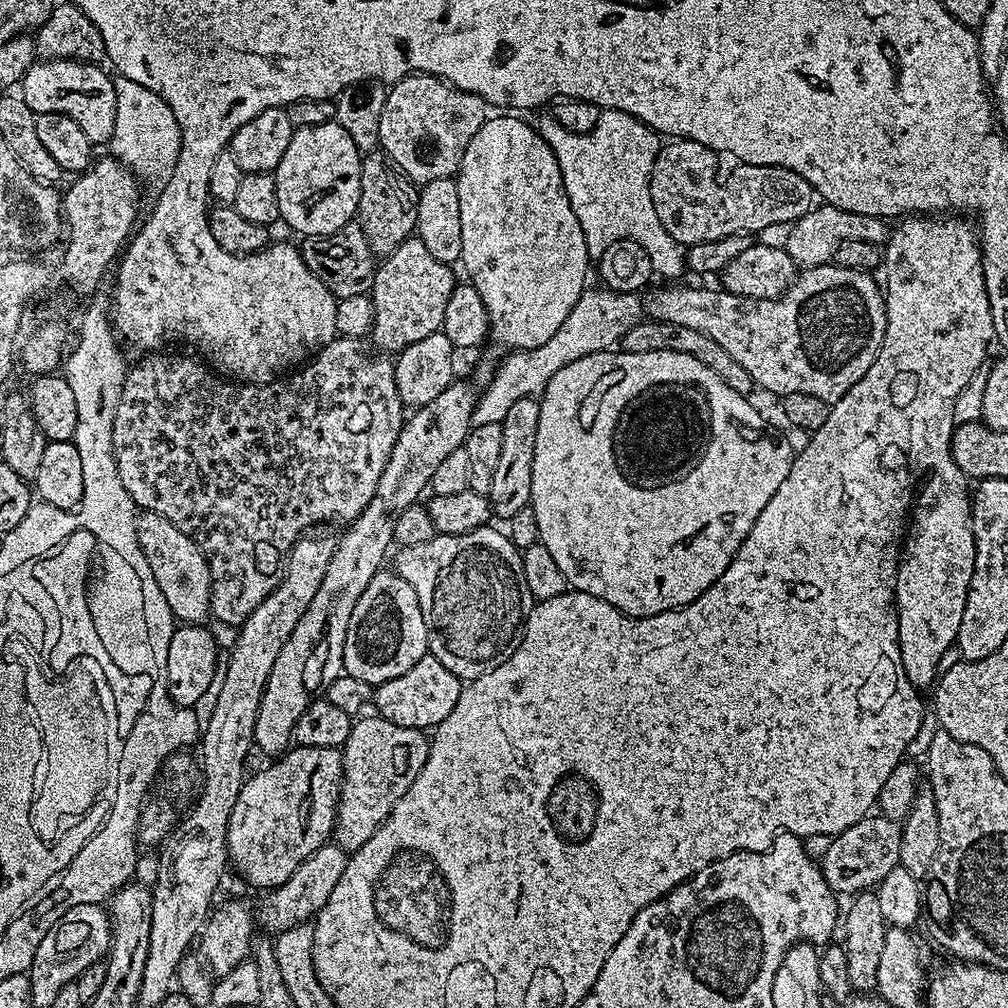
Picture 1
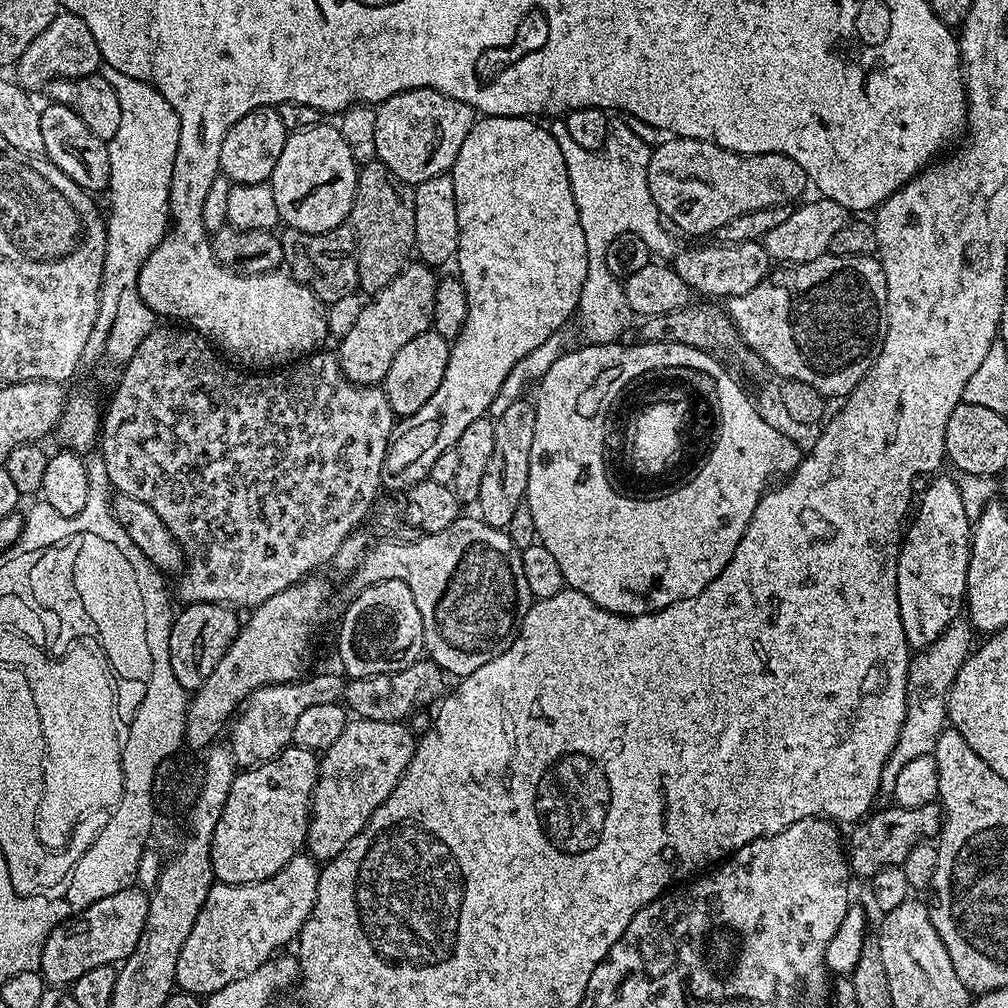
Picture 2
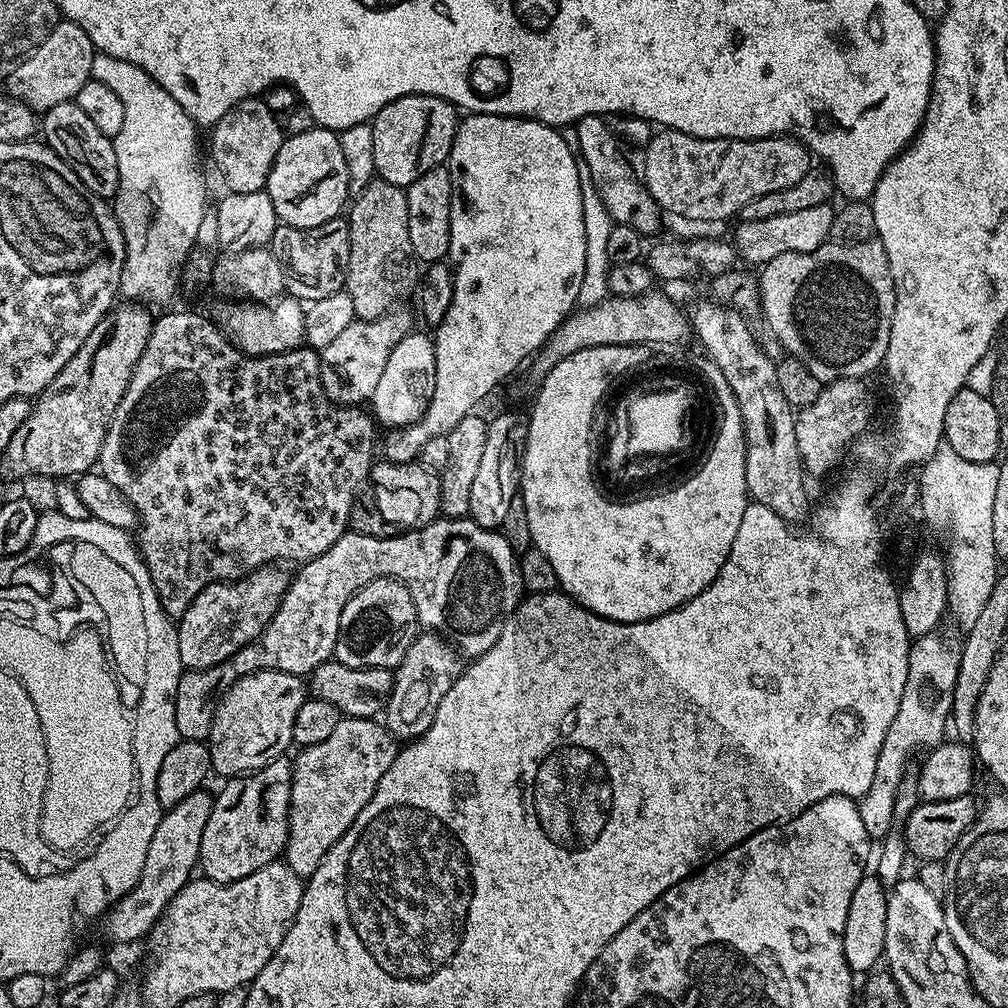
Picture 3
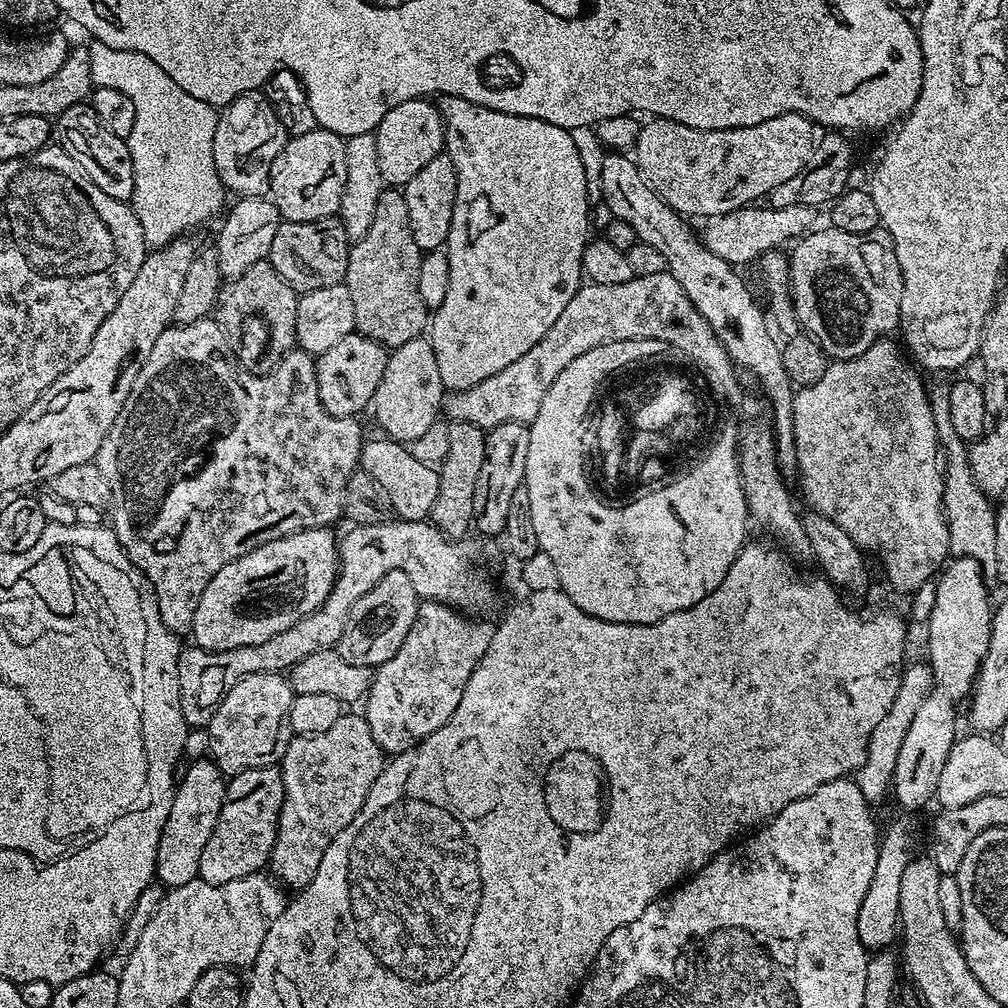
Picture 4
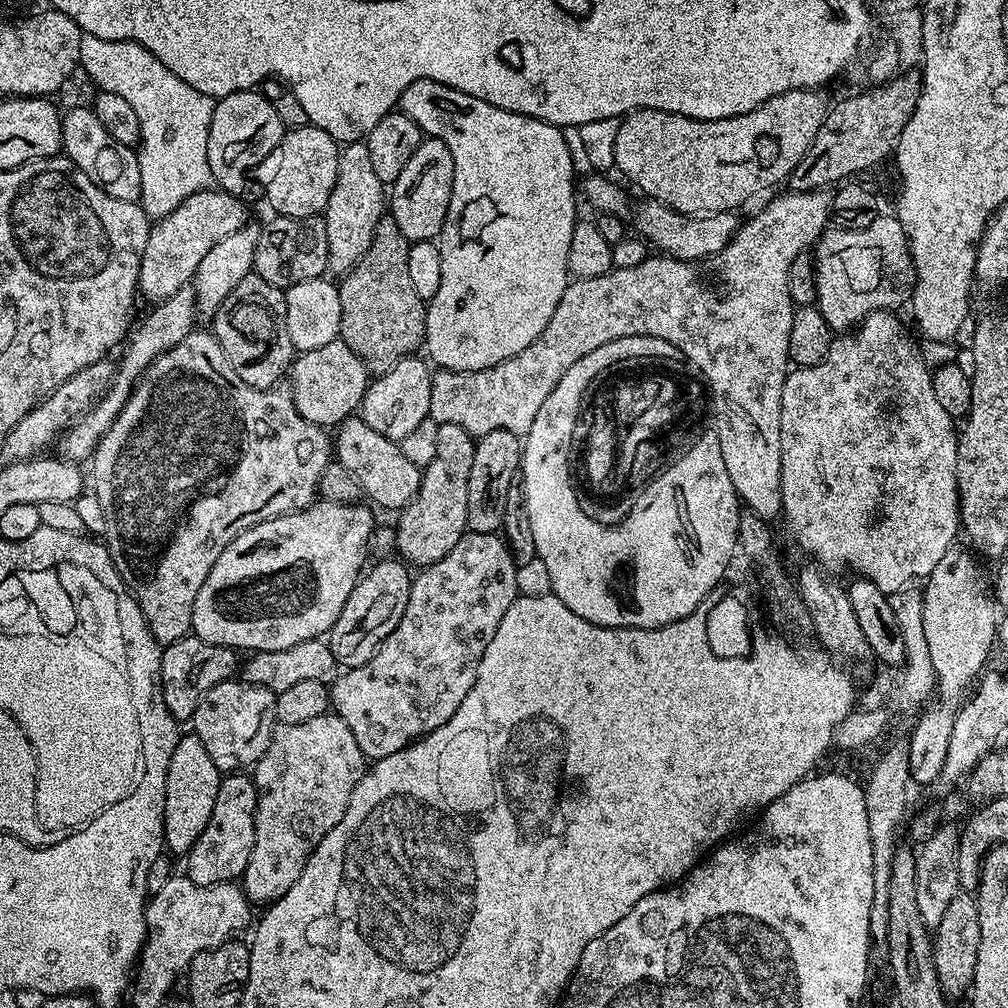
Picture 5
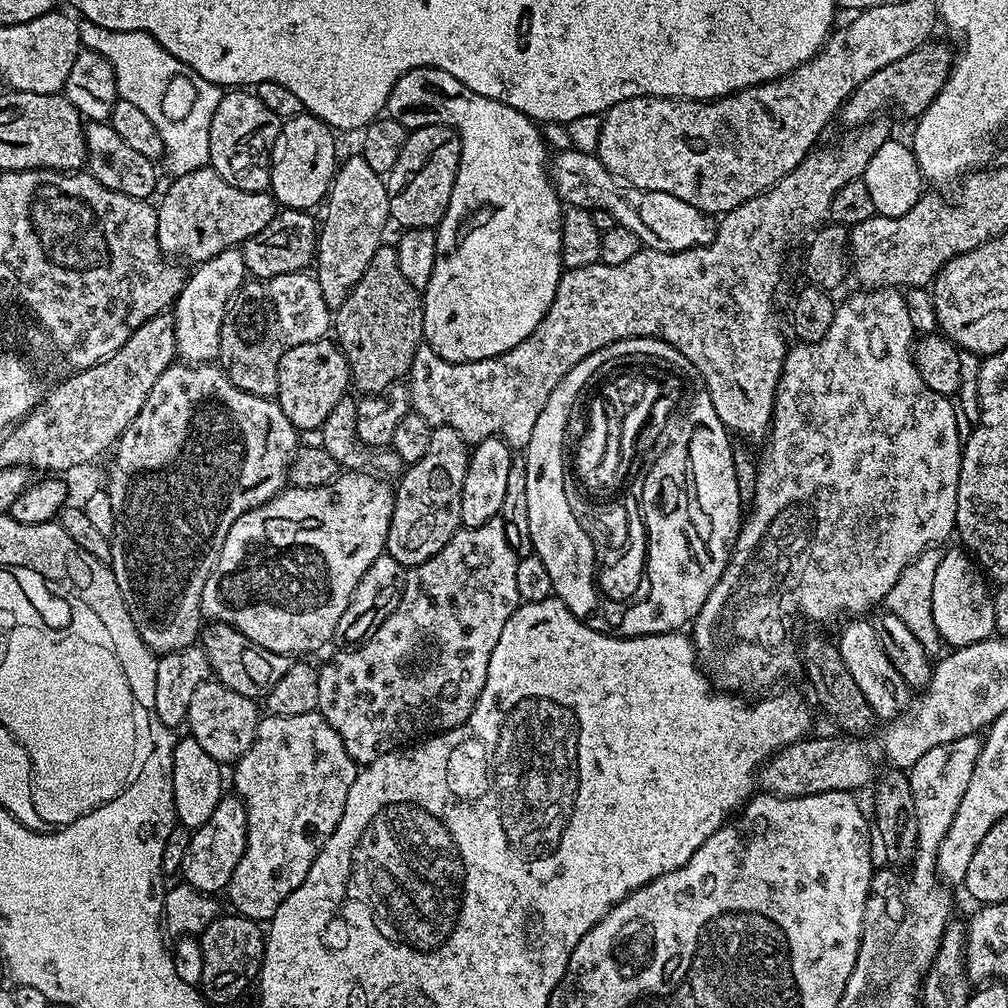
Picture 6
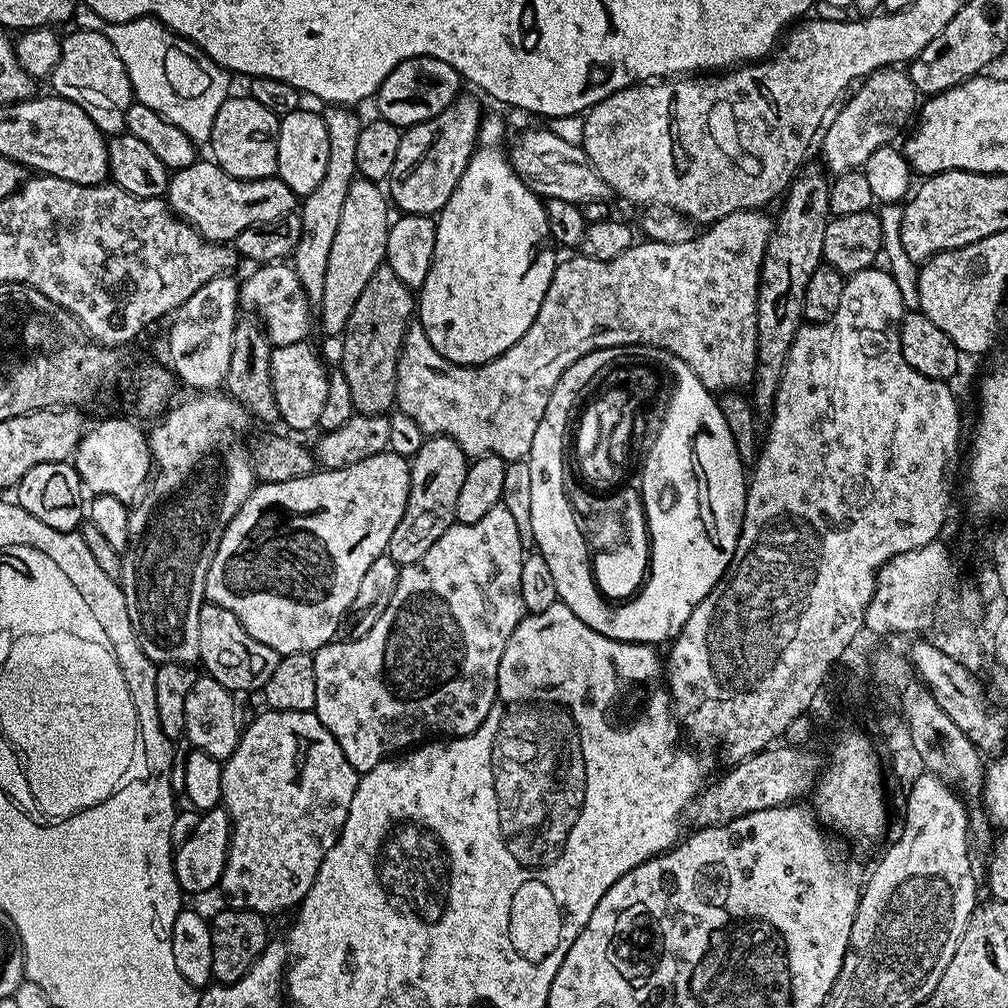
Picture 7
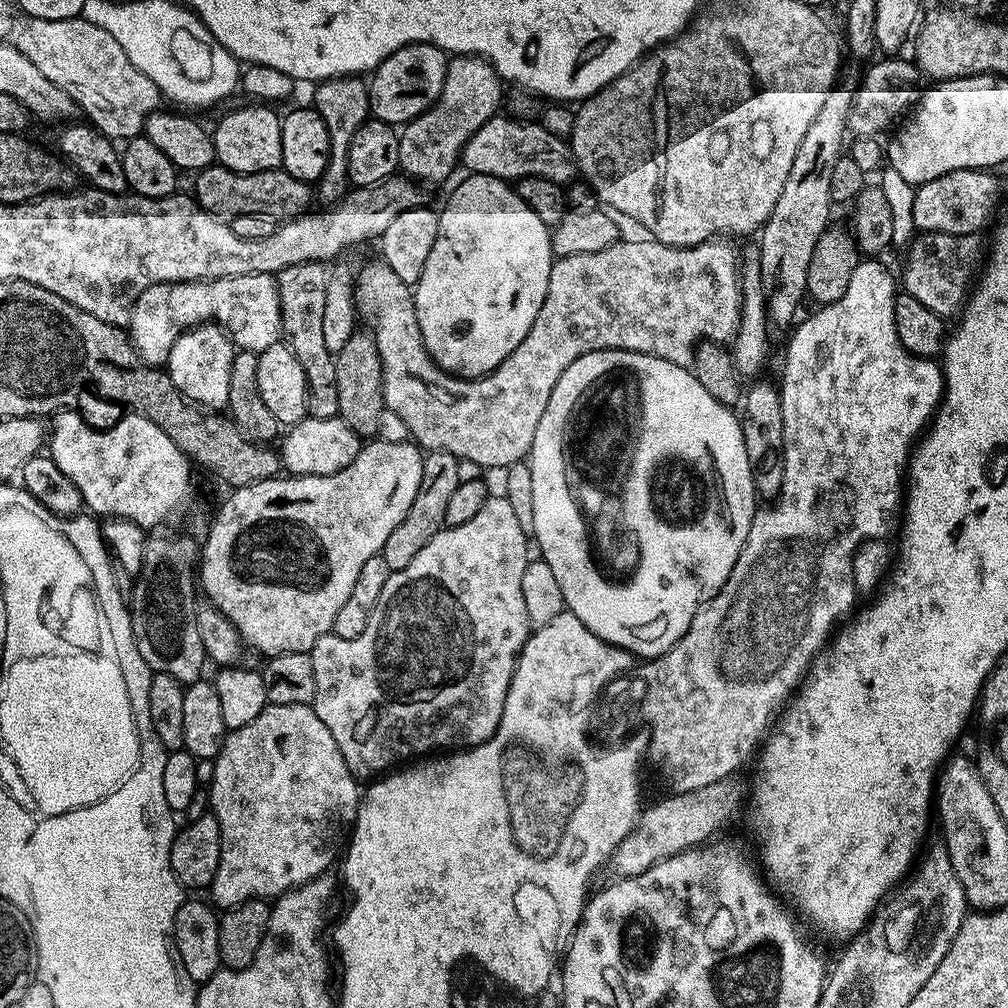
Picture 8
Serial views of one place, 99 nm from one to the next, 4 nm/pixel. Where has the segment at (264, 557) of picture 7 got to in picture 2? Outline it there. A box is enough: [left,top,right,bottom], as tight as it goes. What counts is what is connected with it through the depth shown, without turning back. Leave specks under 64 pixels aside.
[170,604,242,694]

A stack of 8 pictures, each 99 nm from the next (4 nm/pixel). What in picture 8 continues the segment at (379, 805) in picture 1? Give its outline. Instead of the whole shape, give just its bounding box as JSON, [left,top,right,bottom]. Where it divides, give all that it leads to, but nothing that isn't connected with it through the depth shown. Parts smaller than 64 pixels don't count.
[207,703,362,910]

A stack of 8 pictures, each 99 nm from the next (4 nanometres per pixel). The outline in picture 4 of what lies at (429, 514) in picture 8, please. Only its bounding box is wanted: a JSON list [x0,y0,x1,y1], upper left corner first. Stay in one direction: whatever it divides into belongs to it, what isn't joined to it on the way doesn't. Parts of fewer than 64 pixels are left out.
[430,422,486,540]

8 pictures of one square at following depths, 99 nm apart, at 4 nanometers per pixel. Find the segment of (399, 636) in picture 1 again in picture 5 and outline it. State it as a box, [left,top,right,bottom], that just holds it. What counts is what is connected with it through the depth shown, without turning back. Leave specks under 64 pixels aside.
[326,560,412,669]

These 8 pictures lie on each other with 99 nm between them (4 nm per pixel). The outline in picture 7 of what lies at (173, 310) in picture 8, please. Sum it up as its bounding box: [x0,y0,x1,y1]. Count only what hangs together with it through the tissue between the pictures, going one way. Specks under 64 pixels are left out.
[239,263,314,346]

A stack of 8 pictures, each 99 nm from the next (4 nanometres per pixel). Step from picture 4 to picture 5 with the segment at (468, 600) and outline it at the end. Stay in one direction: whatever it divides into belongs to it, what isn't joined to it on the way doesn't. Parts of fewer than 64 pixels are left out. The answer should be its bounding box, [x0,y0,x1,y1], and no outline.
[160,634,237,722]

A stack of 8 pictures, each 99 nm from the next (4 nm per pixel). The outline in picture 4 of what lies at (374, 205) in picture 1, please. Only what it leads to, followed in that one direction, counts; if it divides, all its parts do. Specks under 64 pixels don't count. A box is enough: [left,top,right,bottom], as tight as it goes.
[342,186,430,349]

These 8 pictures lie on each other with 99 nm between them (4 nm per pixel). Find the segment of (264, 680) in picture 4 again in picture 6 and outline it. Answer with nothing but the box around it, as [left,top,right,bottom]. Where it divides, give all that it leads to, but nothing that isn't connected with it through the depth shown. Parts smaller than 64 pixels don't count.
[187,678,262,766]

